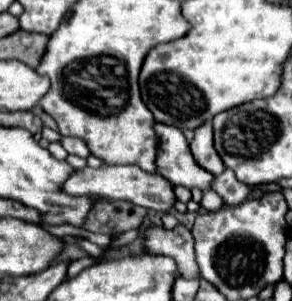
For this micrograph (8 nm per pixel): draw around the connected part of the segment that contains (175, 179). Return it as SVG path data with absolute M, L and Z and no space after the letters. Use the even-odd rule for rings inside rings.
M157 122L155 134L159 140L155 158L157 172L175 186L185 186L189 190L211 190L215 176L197 166L183 132L175 126L161 126Z

